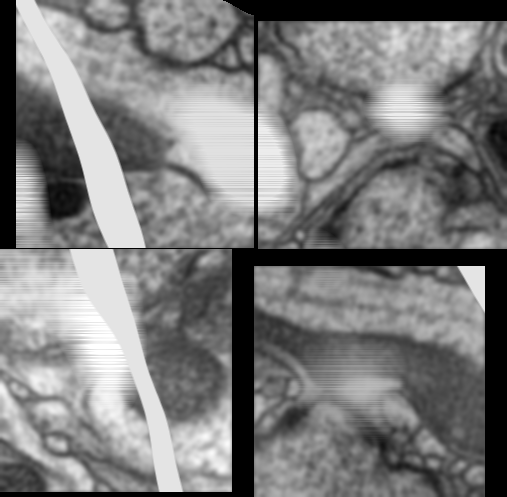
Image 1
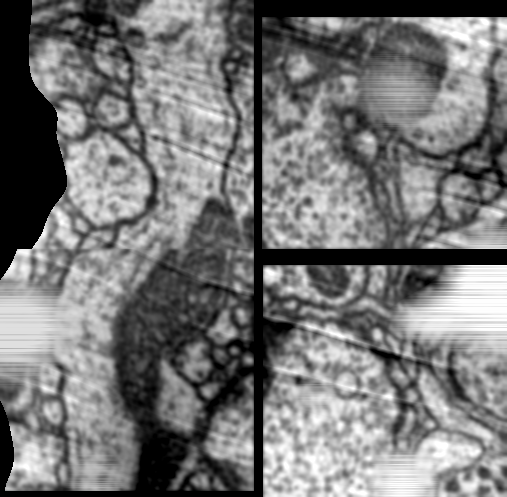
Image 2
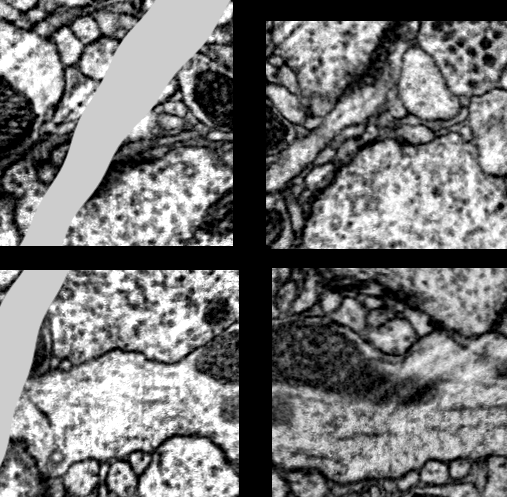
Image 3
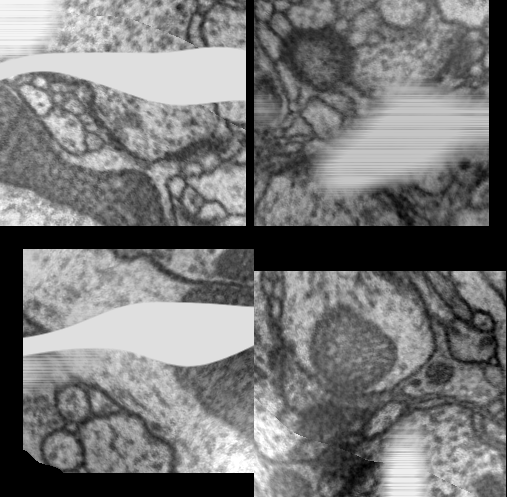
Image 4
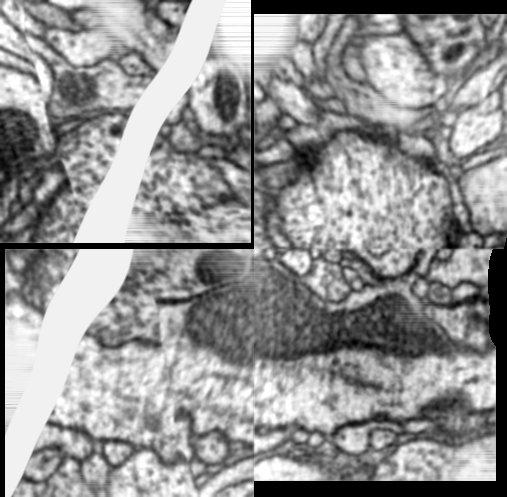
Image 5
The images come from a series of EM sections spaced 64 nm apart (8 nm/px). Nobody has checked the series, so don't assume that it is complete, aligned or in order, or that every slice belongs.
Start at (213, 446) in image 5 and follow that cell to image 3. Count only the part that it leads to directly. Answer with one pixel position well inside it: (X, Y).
(310, 485)

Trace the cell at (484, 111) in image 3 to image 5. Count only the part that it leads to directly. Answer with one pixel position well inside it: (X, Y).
(476, 127)

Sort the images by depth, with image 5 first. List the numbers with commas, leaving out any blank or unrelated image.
5, 4, 1, 2, 3

